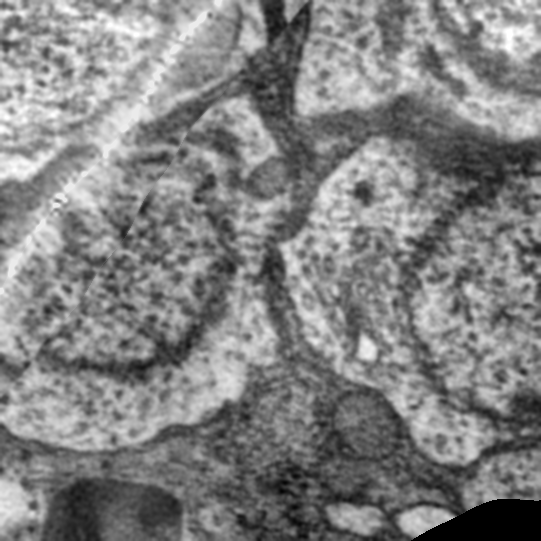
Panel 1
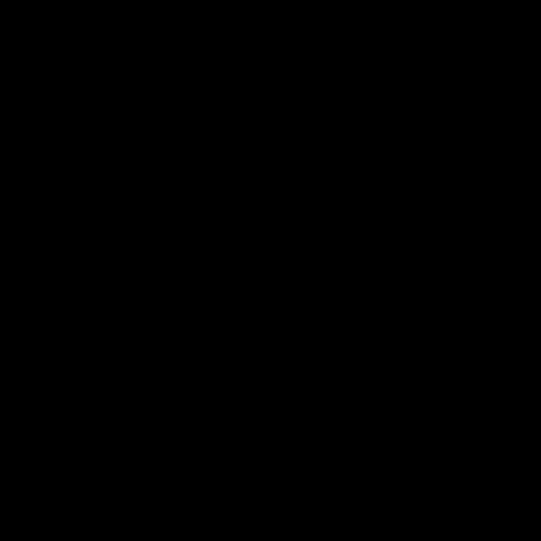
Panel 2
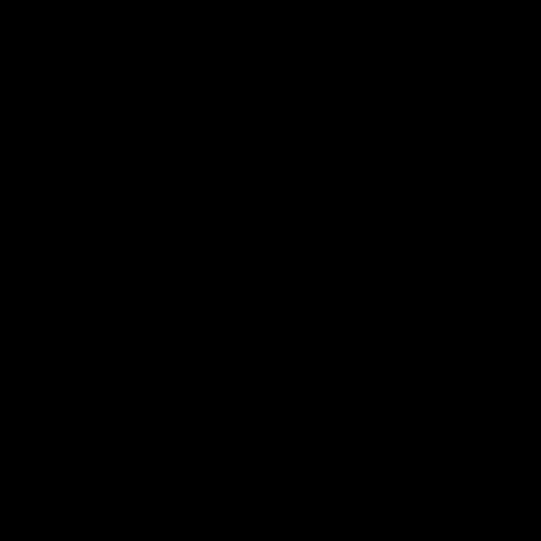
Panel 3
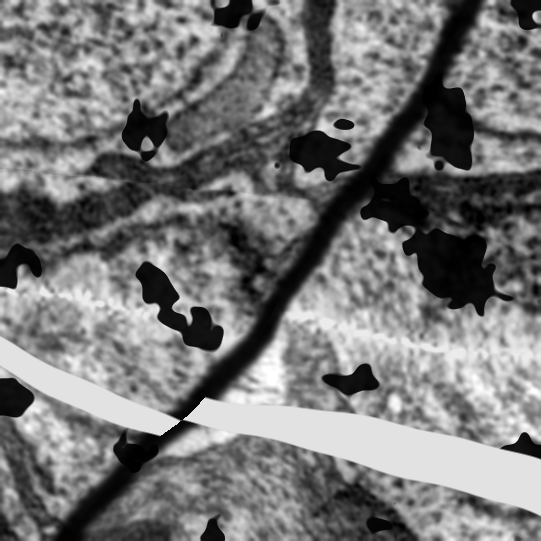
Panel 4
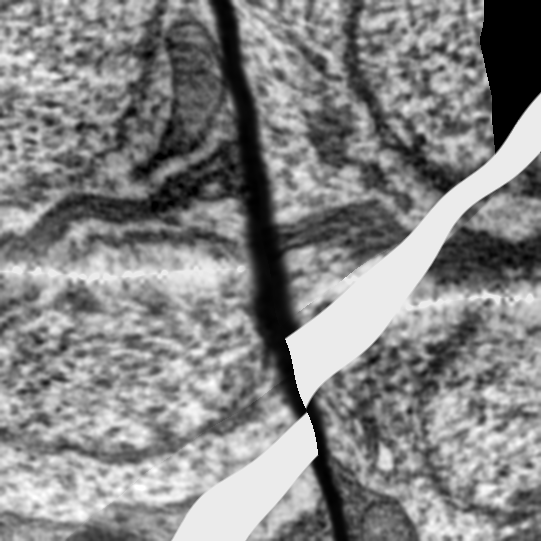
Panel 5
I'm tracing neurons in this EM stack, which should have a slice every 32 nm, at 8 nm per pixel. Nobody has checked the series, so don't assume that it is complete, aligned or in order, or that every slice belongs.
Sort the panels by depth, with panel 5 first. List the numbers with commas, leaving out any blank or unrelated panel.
5, 1, 4

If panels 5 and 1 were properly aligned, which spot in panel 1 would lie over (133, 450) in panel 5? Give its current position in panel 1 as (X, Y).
(141, 366)

